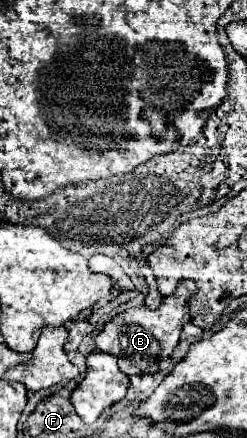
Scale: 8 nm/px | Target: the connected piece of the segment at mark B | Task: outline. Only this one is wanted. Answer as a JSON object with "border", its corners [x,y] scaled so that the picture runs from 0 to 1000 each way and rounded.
{"border":[[[741,639],[717,658],[717,671],[676,676],[644,708],[603,708],[595,699],[530,703],[498,717],[449,726],[425,749],[377,767],[393,795],[433,808],[466,808],[482,817],[482,840],[514,858],[595,854],[603,845],[644,845],[644,826],[676,822],[709,790],[725,785],[725,767],[741,740],[773,733],[765,680],[798,667],[798,648],[781,639]]]}

